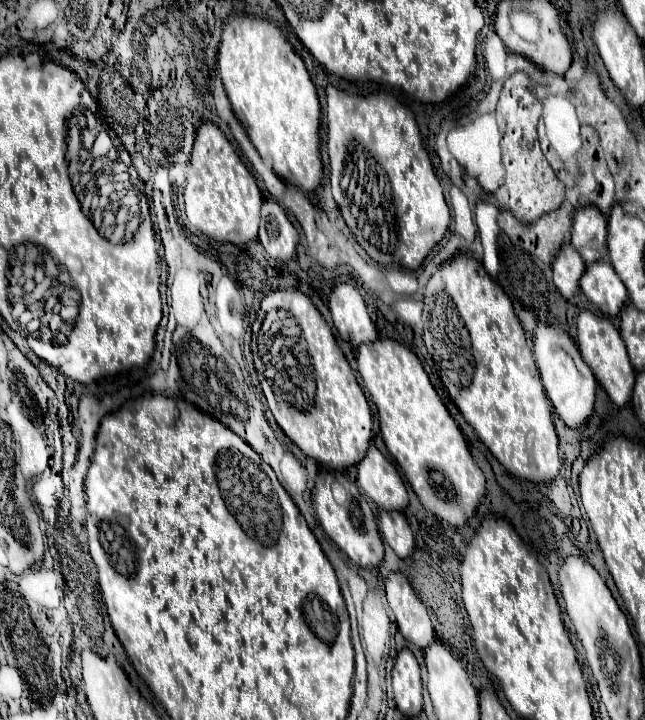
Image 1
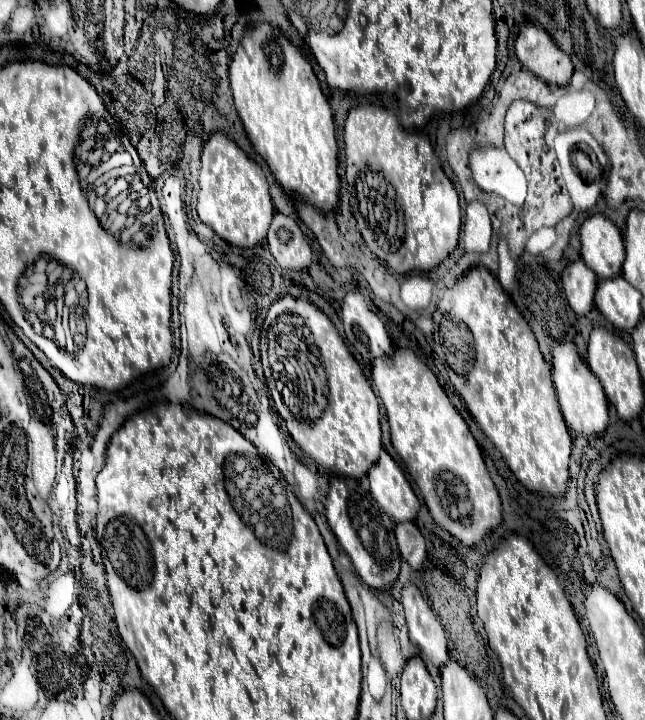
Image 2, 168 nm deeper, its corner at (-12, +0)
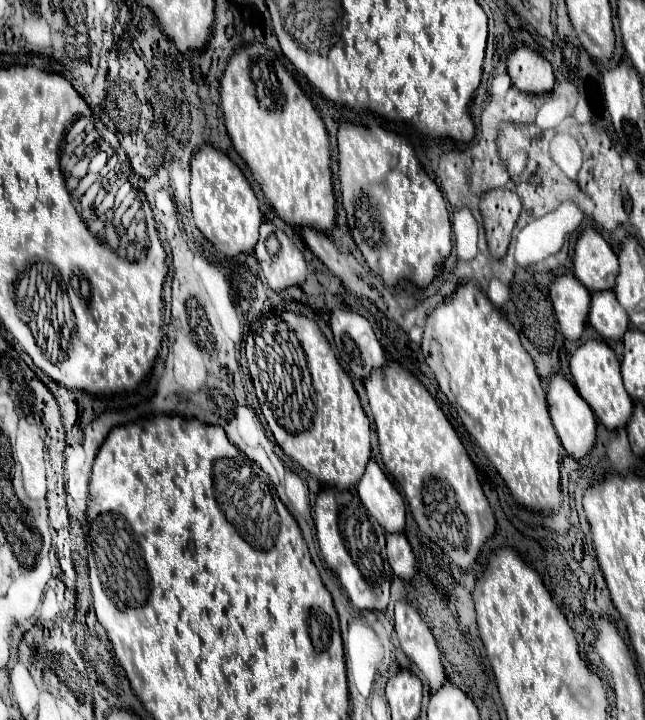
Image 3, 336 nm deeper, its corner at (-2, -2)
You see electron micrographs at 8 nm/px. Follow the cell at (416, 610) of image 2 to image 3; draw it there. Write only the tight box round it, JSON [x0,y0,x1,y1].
[394,601,448,691]

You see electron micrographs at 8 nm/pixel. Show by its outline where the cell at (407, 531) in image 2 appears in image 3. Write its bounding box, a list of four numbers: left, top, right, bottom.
[386,533,416,581]

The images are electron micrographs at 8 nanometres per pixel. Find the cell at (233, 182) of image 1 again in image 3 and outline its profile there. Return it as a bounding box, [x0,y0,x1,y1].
[190,145,264,257]

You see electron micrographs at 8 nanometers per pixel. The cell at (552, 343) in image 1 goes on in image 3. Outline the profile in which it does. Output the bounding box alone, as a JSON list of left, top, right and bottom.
[546,375,596,461]

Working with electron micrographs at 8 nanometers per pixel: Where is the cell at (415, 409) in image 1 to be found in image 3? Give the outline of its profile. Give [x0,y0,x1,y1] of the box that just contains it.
[364,363,496,571]

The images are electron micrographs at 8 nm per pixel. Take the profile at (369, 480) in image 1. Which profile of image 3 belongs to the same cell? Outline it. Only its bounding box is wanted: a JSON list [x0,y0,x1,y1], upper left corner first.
[358,459,406,533]

